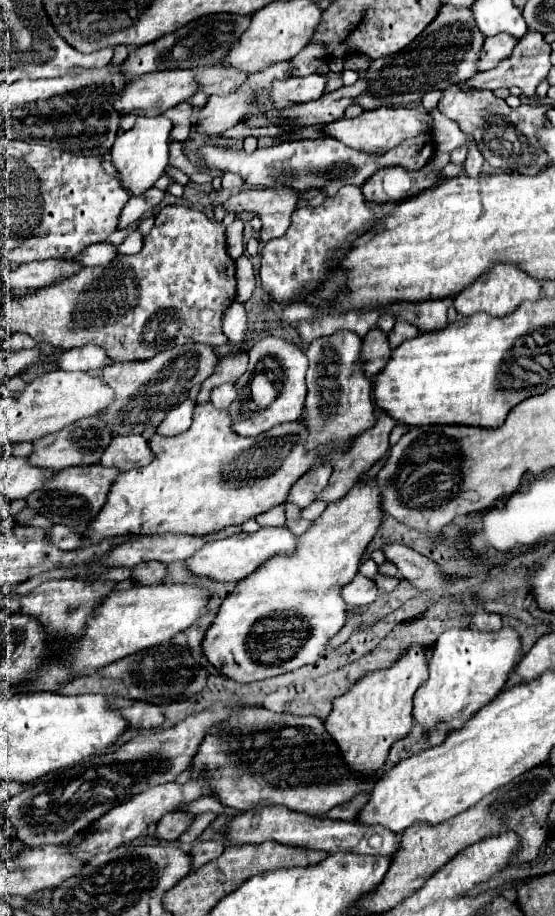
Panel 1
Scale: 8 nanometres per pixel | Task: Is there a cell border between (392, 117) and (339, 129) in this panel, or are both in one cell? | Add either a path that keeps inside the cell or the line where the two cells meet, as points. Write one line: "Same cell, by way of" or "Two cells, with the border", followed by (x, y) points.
Same cell, by way of (366, 125)

